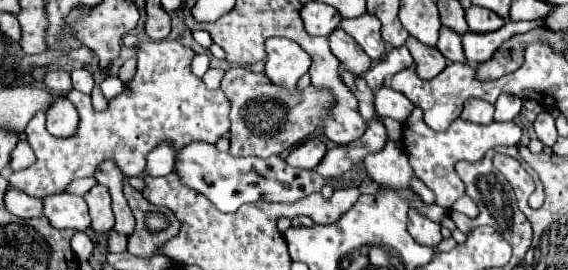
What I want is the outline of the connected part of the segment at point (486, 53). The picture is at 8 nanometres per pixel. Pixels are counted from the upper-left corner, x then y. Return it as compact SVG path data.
M507 21L505 27L493 31L493 33L471 33L467 31L463 35L463 49L465 49L465 57L469 63L483 63L489 61L495 51L515 33L525 33L531 31L535 27L543 25L543 21Z

